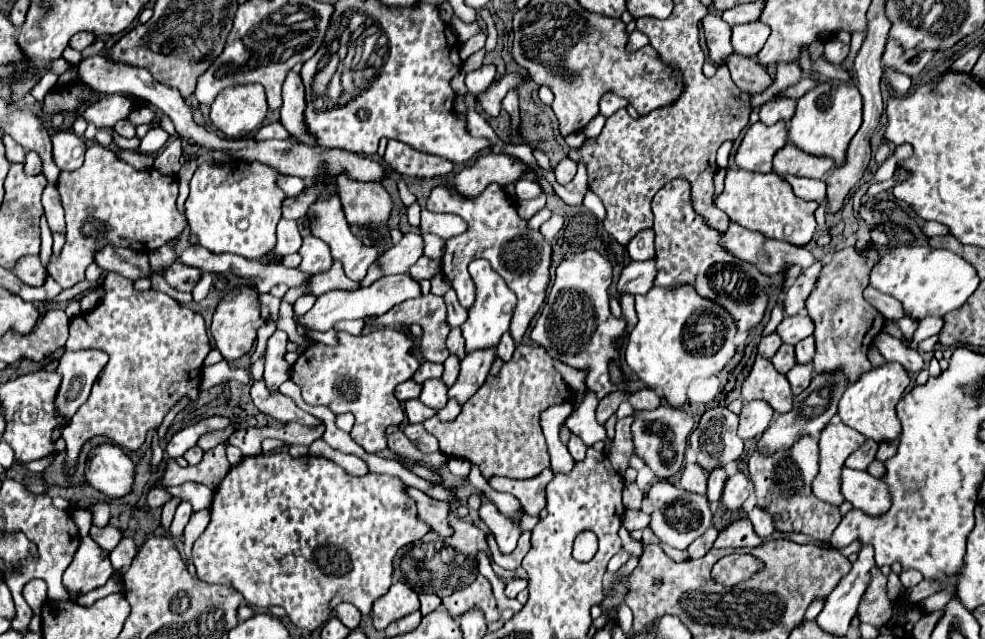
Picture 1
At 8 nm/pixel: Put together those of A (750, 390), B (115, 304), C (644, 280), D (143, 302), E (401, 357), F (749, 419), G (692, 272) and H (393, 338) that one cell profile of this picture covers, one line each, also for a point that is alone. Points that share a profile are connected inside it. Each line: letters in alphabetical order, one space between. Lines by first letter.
A
B D
C
E H
F
G

